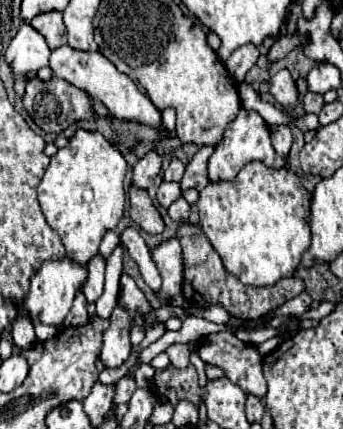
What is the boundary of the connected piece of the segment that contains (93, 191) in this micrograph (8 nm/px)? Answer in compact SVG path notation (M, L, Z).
M77 129L71 135L67 147L59 149L51 157L51 163L39 183L39 203L45 213L47 223L59 233L59 237L65 245L67 257L71 261L75 261L79 265L87 265L87 261L99 253L99 243L101 243L103 235L109 229L115 229L115 225L119 223L119 219L123 215L123 203L125 203L125 191L123 191L125 171L127 171L127 163L125 163L121 151L97 131Z

